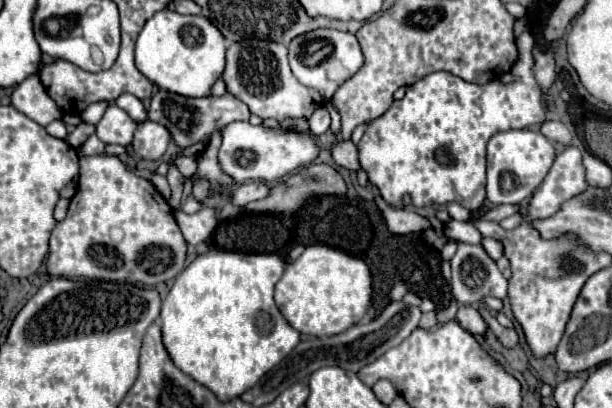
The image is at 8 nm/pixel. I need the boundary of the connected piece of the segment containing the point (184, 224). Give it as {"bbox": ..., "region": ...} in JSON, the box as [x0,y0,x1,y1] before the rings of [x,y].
{"bbox":[175,208,217,244],"region":[[[203,208],[203,210],[189,214],[189,216],[175,216],[175,220],[189,244],[205,242],[217,226],[215,208]]]}

